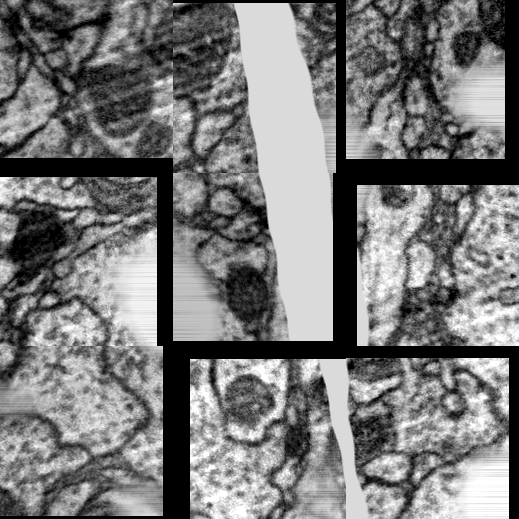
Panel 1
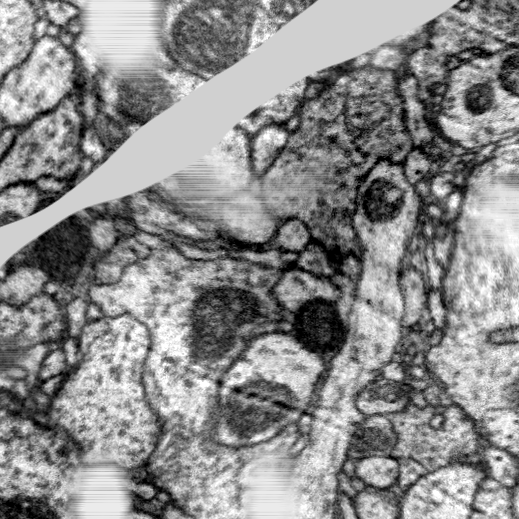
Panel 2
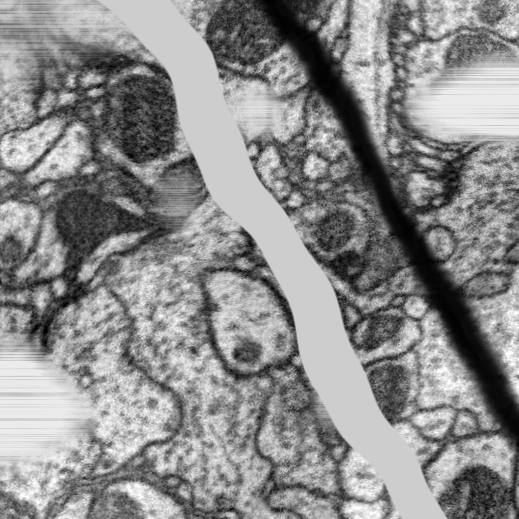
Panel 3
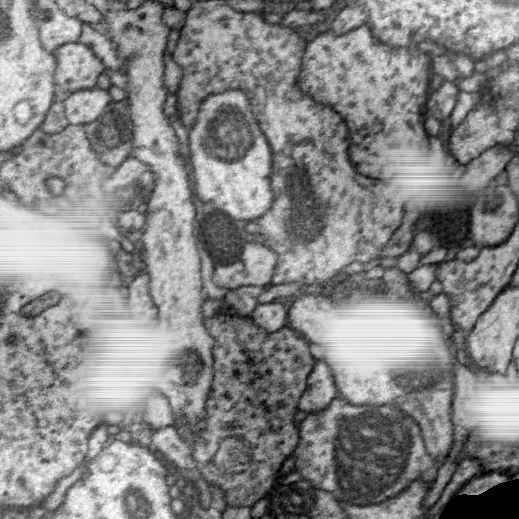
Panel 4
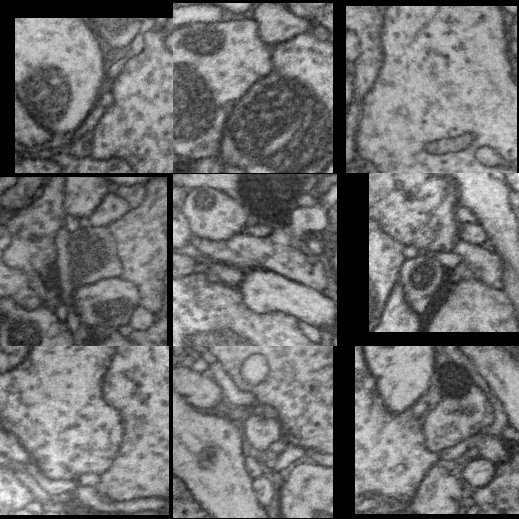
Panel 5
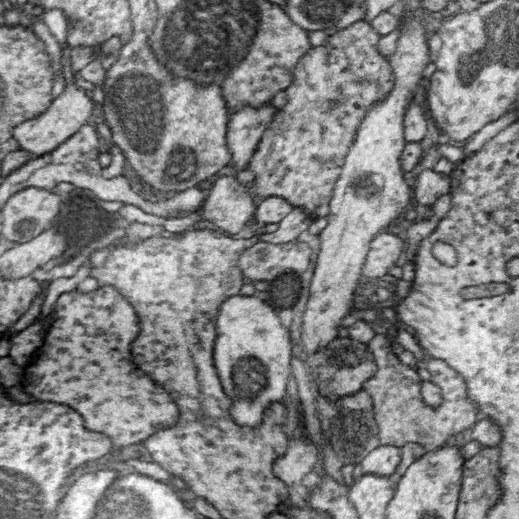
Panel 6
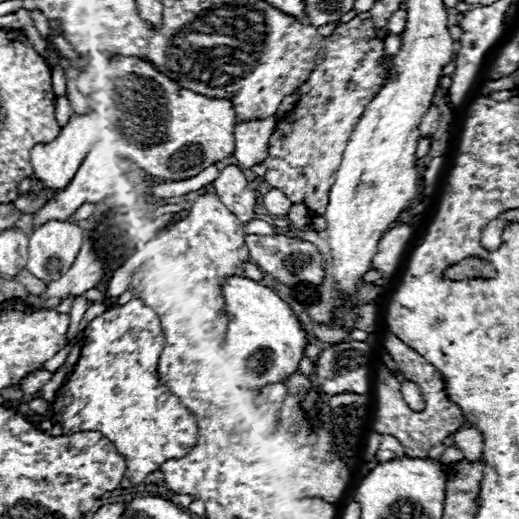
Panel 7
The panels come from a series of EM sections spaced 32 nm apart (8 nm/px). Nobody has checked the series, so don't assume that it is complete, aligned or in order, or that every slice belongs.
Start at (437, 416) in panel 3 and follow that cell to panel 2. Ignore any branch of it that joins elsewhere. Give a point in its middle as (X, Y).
(378, 472)

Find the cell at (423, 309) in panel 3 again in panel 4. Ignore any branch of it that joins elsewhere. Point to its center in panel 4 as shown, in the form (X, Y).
(131, 219)

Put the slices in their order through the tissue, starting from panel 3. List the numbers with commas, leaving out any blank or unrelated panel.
3, 7, 5, 6, 1, 4, 2

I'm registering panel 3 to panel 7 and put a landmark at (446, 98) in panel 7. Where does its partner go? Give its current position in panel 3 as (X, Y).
(403, 120)

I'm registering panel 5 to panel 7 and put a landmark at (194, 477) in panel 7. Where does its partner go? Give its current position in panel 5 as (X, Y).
(118, 128)

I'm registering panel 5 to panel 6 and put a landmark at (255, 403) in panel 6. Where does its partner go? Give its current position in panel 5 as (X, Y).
(17, 309)

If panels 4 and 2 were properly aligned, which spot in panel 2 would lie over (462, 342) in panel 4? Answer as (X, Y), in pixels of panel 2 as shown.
(79, 89)

